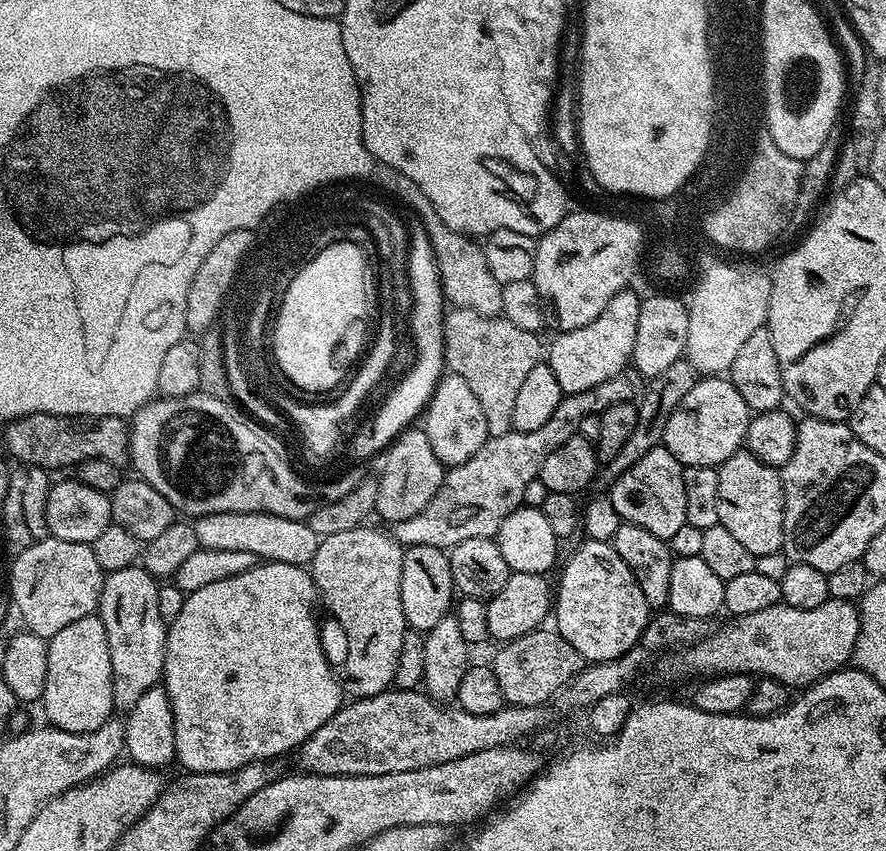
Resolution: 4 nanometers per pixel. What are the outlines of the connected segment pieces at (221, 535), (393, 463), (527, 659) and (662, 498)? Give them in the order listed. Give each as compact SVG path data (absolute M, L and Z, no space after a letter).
M206 513L191 521L199 547L206 550L246 550L261 561L273 564L311 565L321 536L303 520L276 517L269 513Z
M412 426L400 433L388 445L384 456L384 469L376 480L378 486L378 502L375 515L388 520L389 525L402 522L406 518L414 518L438 494L444 481L445 465L441 464L438 454L430 450L430 442L419 427Z
M548 626L522 634L522 638L501 643L497 648L500 649L497 650L496 657L490 660L490 667L494 678L498 678L498 686L505 701L512 706L547 705L568 685L570 678L580 673L586 663L578 650L566 642L566 638Z
M663 446L650 450L650 454L642 454L642 458L638 458L630 470L623 472L610 488L610 498L621 521L642 526L642 530L650 530L650 534L666 541L674 538L679 528L688 522L686 486L682 486L684 469L685 465L680 464L678 458L674 458L674 454Z

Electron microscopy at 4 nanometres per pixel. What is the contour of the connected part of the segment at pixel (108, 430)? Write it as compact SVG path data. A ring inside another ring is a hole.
M39 412L9 420L2 432L7 455L21 465L71 469L90 458L102 458L117 466L129 463L129 425L118 416L55 416Z

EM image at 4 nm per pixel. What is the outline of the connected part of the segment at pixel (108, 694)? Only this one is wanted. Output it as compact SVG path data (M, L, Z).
M99 615L78 618L78 622L70 622L70 626L58 630L58 634L54 634L52 639L47 641L43 704L44 712L48 715L47 723L53 728L61 728L67 732L98 730L98 726L113 719L110 646L106 642L106 630L102 626Z

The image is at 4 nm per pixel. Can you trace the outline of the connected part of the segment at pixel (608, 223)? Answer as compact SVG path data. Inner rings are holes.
M599 210L592 212L569 211L550 231L539 237L532 271L532 285L538 290L541 300L550 305L550 312L556 315L557 329L560 332L569 332L578 326L586 326L606 310L610 298L614 294L625 291L632 280L642 260L642 247L644 236L640 228L632 220L626 220L623 215L607 216Z

